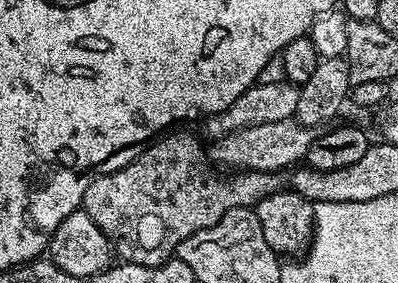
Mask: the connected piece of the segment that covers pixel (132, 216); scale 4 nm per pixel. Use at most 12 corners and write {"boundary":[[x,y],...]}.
{"boundary":[[178,129],[97,175],[81,210],[119,260],[168,262],[192,233],[283,190],[206,172]]}

